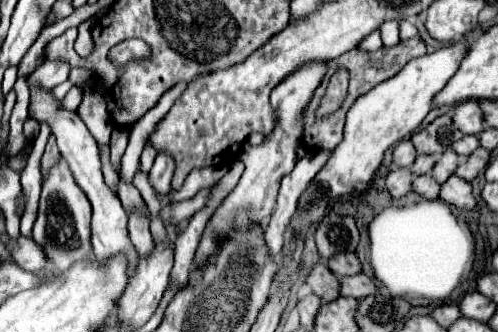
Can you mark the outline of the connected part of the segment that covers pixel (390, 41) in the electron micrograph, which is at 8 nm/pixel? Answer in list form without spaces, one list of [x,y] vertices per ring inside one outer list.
[[[387,21],[381,25],[381,39],[385,47],[393,47],[399,43],[399,23],[397,21]]]

